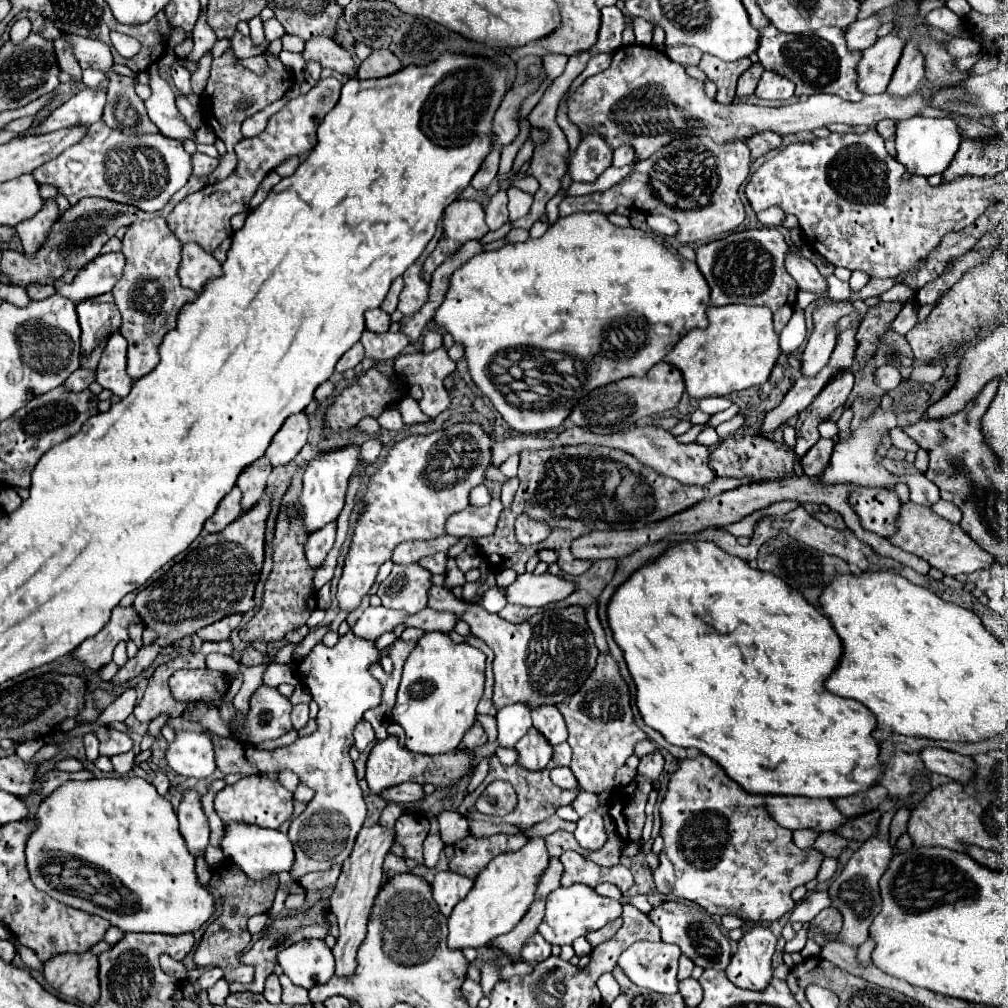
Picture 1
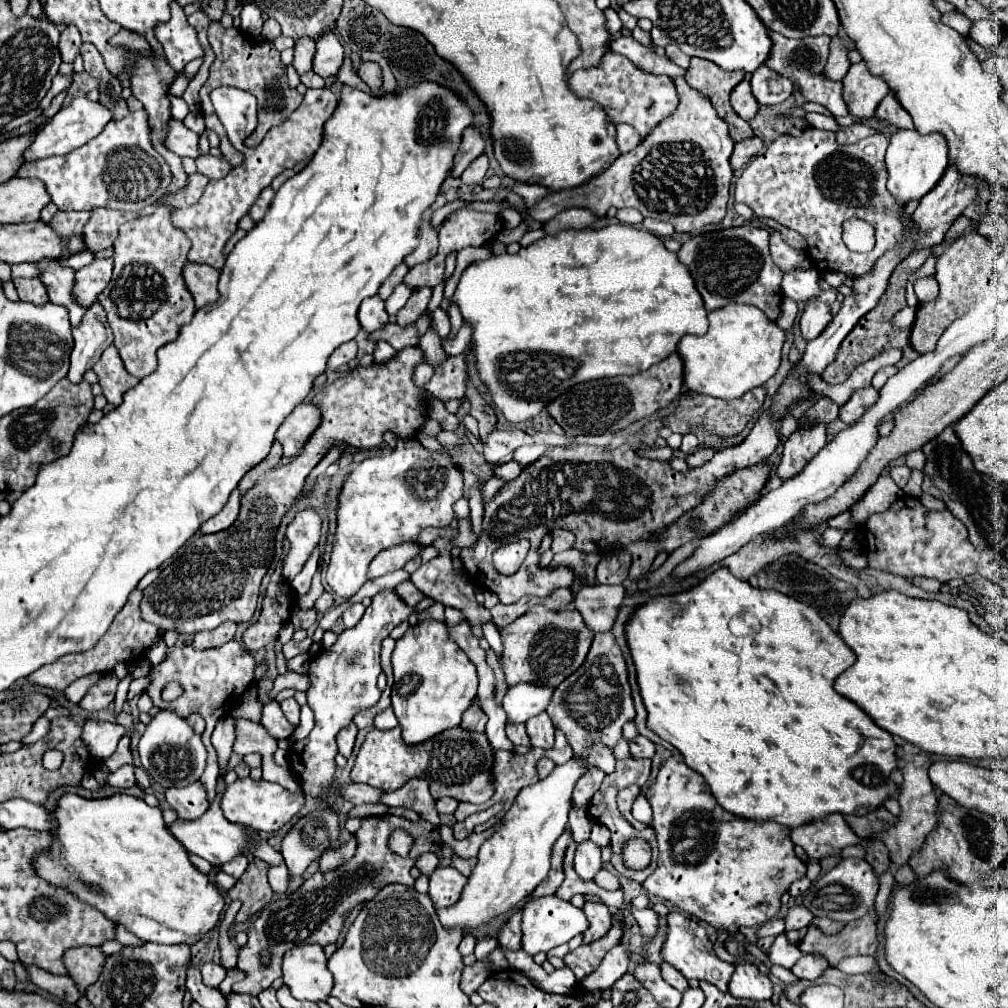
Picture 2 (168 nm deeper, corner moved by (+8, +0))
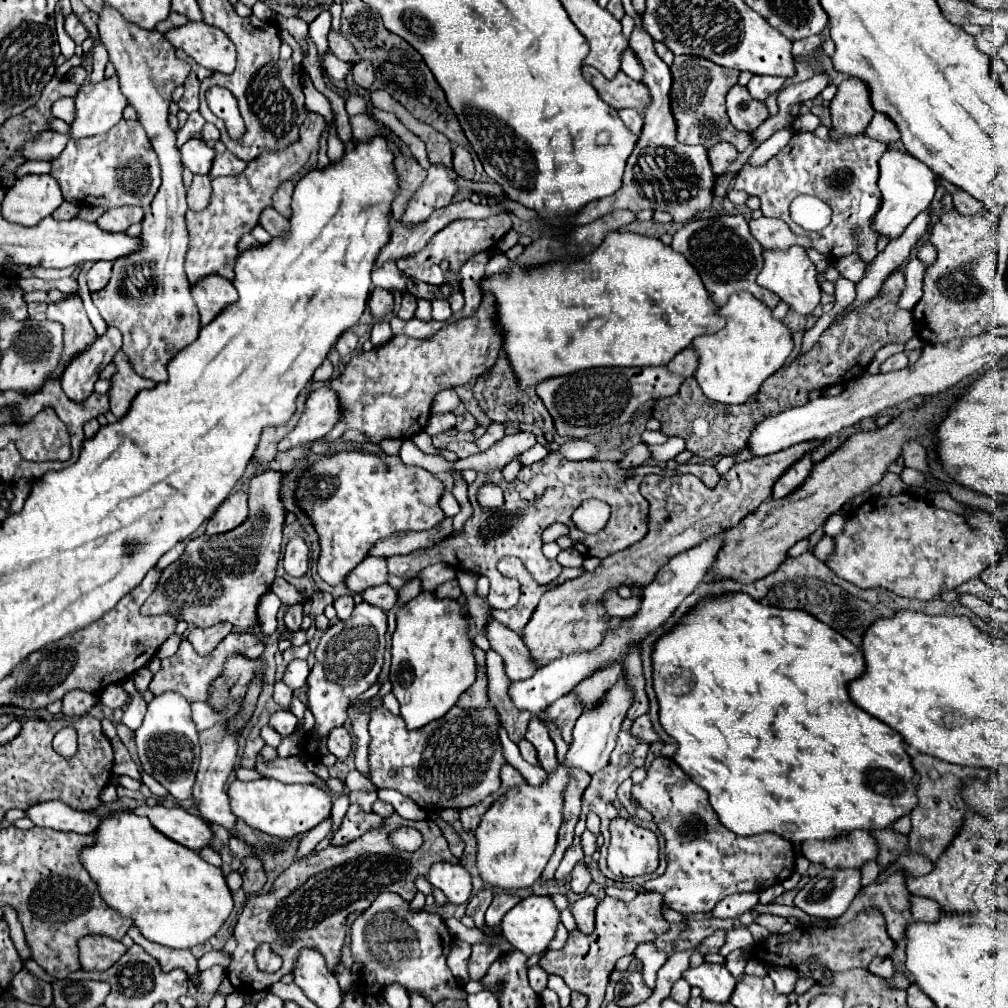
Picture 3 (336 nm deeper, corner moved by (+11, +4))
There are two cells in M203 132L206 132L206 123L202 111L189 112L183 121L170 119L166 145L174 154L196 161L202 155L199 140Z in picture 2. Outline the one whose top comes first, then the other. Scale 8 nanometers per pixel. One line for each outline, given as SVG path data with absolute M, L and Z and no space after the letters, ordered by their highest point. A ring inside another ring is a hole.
M202 111L198 113L189 112L188 116L182 122L188 130L195 132L195 135L199 135L199 137L203 132L206 132L206 123Z
M170 119L170 131L166 139L166 145L171 149L171 152L196 161L202 155L199 140L199 135L195 135L195 132L188 130L182 121Z

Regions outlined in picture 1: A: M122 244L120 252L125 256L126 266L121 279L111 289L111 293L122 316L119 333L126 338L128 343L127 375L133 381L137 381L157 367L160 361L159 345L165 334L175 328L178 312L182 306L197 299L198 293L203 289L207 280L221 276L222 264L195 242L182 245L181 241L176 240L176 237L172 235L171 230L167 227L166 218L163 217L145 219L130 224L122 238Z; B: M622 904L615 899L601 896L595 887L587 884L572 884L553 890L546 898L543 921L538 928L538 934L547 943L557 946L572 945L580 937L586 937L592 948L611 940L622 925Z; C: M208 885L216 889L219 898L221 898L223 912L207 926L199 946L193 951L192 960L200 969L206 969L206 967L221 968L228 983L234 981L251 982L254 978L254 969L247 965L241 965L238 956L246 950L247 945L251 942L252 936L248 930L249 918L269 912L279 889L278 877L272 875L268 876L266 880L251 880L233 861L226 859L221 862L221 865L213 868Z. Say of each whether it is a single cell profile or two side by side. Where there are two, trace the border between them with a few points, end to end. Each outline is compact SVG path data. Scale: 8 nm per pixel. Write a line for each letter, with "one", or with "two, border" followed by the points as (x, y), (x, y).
A: two, border (182, 245), (176, 269), (177, 277), (182, 285), (189, 287), (197, 293)
B: two, border (620, 917), (612, 919), (601, 928), (589, 931), (586, 936)
C: one

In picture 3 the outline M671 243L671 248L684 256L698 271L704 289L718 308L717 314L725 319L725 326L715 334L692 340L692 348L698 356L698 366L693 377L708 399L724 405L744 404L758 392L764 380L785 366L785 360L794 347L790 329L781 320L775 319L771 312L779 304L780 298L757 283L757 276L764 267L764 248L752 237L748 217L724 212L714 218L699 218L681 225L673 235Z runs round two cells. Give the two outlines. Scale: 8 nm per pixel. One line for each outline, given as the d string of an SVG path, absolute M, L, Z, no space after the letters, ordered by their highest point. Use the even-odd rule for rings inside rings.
M722 213L714 218L699 218L681 225L672 237L671 248L684 256L688 263L698 271L704 289L720 309L728 297L736 292L750 292L768 308L775 308L780 301L777 294L758 285L757 276L764 267L764 248L752 237L748 217L742 214Z
M736 292L717 311L725 319L725 326L715 334L692 340L698 356L693 377L708 399L724 405L744 404L758 392L764 380L785 366L794 347L793 337L786 324L773 317L771 310L750 292Z

